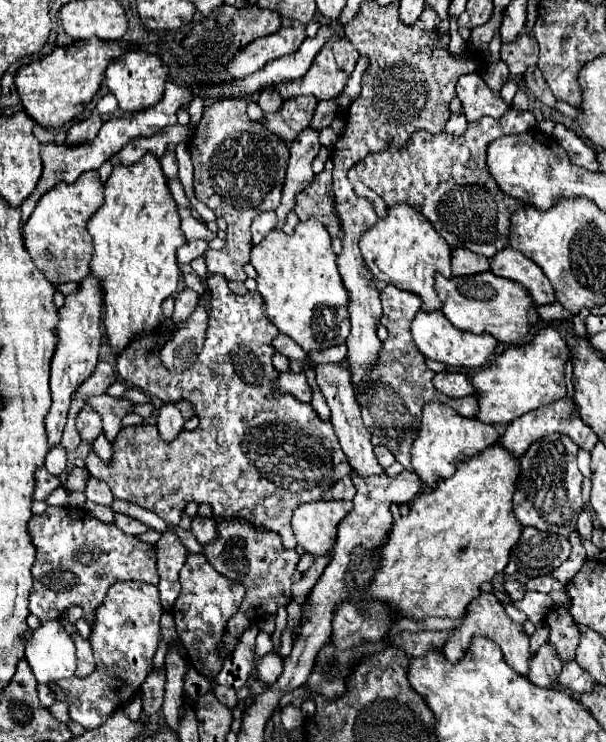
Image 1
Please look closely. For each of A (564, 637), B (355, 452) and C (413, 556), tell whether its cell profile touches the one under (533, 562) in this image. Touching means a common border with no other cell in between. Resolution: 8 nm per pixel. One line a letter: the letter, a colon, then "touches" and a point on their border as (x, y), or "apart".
A: apart
B: apart
C: touches (511, 550)

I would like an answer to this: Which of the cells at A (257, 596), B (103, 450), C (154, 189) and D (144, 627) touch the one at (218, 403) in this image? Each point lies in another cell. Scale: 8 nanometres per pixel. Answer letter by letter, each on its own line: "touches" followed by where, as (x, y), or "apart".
A: touches (259, 526)
B: touches (101, 459)
C: touches (134, 341)
D: touches (159, 597)

